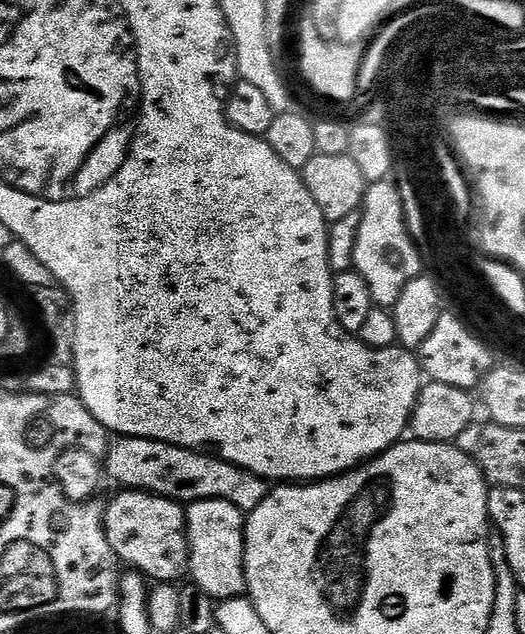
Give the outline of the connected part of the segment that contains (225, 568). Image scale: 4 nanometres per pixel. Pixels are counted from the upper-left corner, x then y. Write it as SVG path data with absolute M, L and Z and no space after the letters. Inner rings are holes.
M197 499L187 504L190 579L212 600L239 599L248 590L244 568L245 512L225 499Z

